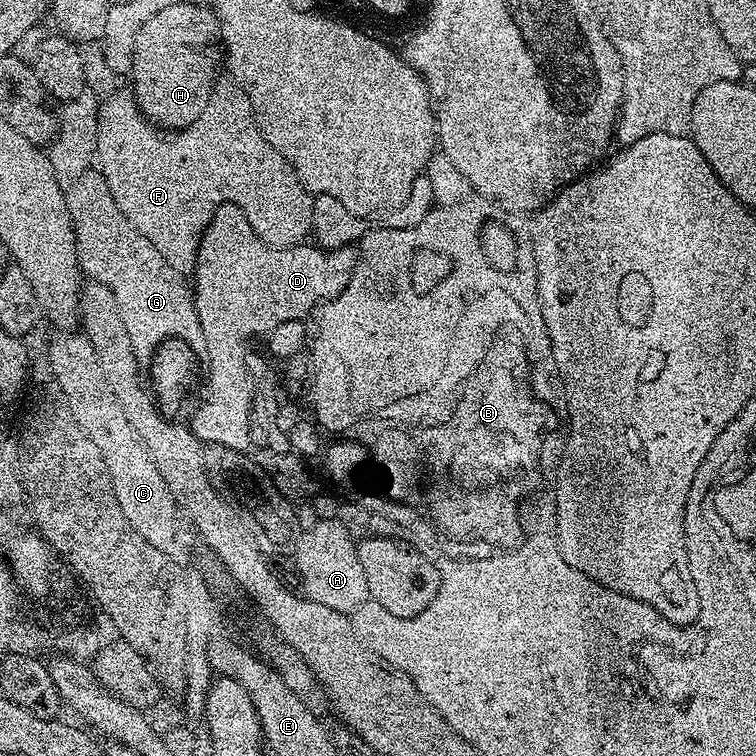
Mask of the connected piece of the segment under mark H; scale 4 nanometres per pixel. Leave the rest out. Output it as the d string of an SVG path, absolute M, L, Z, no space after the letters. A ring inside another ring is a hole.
M178 2L174 6L166 6L166 10L158 10L154 18L149 18L146 26L138 30L138 38L134 42L134 66L130 73L131 91L136 93L136 101L147 120L164 130L179 130L190 126L202 110L206 110L206 102L210 102L210 94L222 72L222 41L220 23L215 11L204 4L184 4Z

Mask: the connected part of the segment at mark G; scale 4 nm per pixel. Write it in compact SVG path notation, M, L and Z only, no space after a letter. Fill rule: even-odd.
M89 170L82 174L80 178L75 178L74 182L67 185L66 195L68 198L68 209L70 210L70 218L74 226L74 234L76 235L76 253L80 259L81 273L88 280L97 280L102 282L102 286L110 286L110 290L114 290L114 298L118 298L118 310L122 310L122 323L126 325L126 334L130 334L130 346L134 346L134 354L138 358L141 369L148 369L154 358L154 350L162 341L171 336L186 336L189 338L202 337L202 326L198 322L198 314L196 313L196 302L194 299L193 289L190 287L181 273L174 270L174 266L170 266L170 262L166 262L166 258L162 258L162 254L158 254L158 250L154 250L154 246L150 243L150 238L146 238L146 234L142 234L142 230L135 228L130 222L130 218L126 218L126 214L122 214L122 210L118 210L118 202L114 202L114 194L110 194L110 186L106 186L106 178L99 170Z

